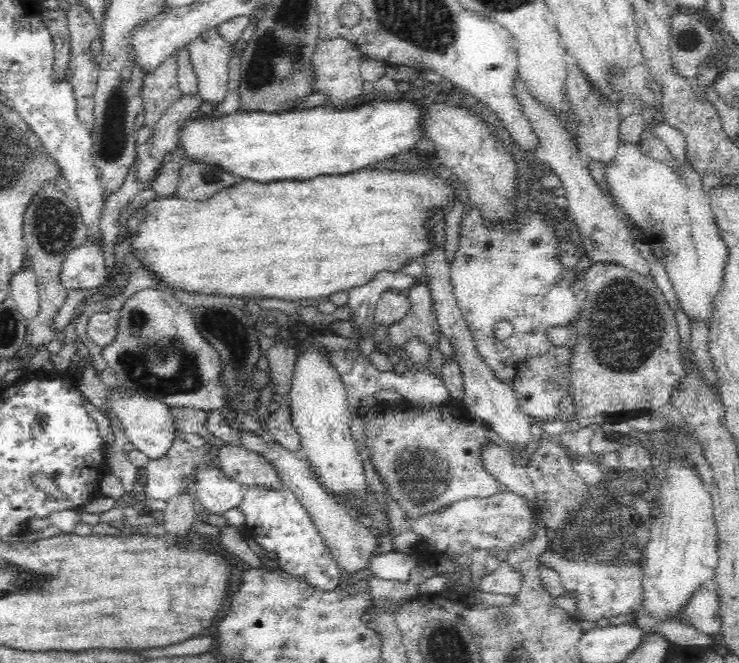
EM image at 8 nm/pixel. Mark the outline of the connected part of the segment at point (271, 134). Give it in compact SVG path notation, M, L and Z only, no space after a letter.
M366 100L357 103L356 105L350 105L349 107L332 108L326 106L312 107L309 109L297 110L292 108L291 110L284 110L282 113L264 112L262 110L237 110L232 114L224 114L222 116L214 117L210 114L200 116L199 118L184 118L182 125L177 129L176 144L180 146L180 153L184 154L185 164L206 164L213 167L222 169L225 173L232 176L242 176L243 179L255 182L255 183L269 183L281 180L310 180L310 178L316 178L316 176L330 176L330 174L346 174L346 172L352 172L352 170L360 170L362 166L366 167L368 164L374 164L374 162L380 162L386 158L392 158L394 155L408 150L410 147L414 147L419 140L419 136L422 134L420 128L422 128L421 118L419 116L419 106L413 102L404 100L388 101L388 102L368 102Z

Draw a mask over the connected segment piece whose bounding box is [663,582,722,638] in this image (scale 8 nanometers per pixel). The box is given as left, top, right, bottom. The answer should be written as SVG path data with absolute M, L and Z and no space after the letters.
M702 582L698 588L694 588L694 592L688 596L678 613L663 620L671 617L674 618L674 623L690 627L706 636L720 638L722 608L719 586L708 588L705 582Z

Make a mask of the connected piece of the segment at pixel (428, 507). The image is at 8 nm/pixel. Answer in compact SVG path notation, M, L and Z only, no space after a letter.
M451 400L440 406L412 405L403 401L400 404L380 402L366 407L364 411L364 444L368 459L374 465L388 496L400 506L406 521L426 519L433 521L451 504L471 498L490 498L501 491L501 485L484 467L483 450L492 442L488 433L490 425L479 422L475 416L459 402Z

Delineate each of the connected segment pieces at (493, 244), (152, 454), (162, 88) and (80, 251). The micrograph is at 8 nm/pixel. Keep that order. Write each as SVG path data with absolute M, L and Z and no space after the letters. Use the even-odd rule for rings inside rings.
M471 204L463 210L458 232L458 248L449 261L450 284L456 305L463 315L467 330L472 336L475 352L494 380L506 386L516 400L516 411L532 417L541 426L546 422L574 422L583 411L582 403L576 401L572 362L574 362L574 342L556 346L550 338L552 328L574 328L574 322L586 302L588 291L585 270L564 268L558 259L560 238L556 230L557 222L548 219L544 212L534 210L530 214L516 215L510 210L506 218L485 216L483 210ZM509 322L514 330L505 340L496 339L493 327L496 323Z
M113 392L109 394L109 403L115 416L121 422L121 428L129 438L129 442L149 459L150 462L162 460L173 445L174 429L172 419L168 415L169 406L158 400L145 400L140 396Z
M177 57L166 59L154 72L146 73L142 82L144 125L154 128L165 110L182 94L176 81Z
M90 243L66 254L59 270L60 284L74 292L88 292L105 282L104 257Z

